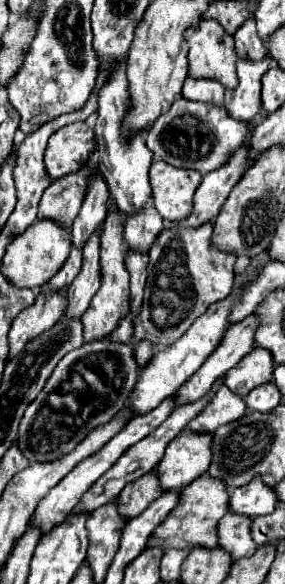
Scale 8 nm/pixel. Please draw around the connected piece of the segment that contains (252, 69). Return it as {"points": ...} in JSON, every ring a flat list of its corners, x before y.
{"points":[[268,57,264,61,238,61,238,87,226,91,224,107,230,117,240,121,250,121,262,107,260,99,260,79,268,71]]}

